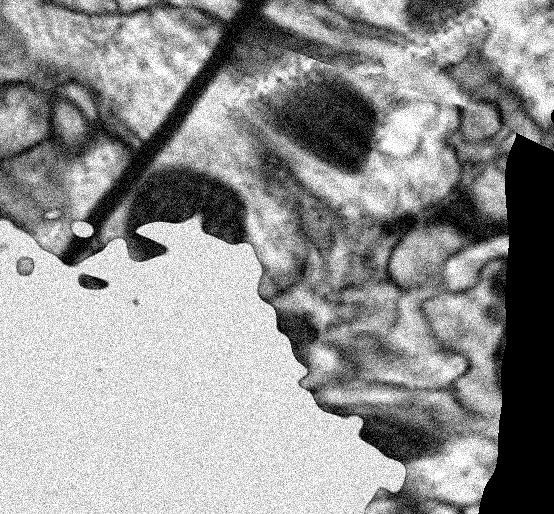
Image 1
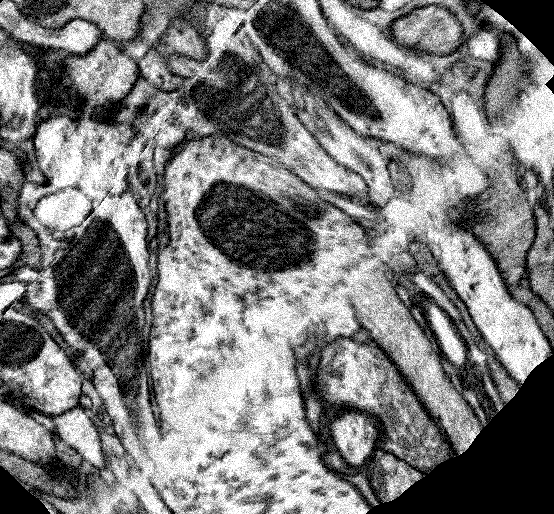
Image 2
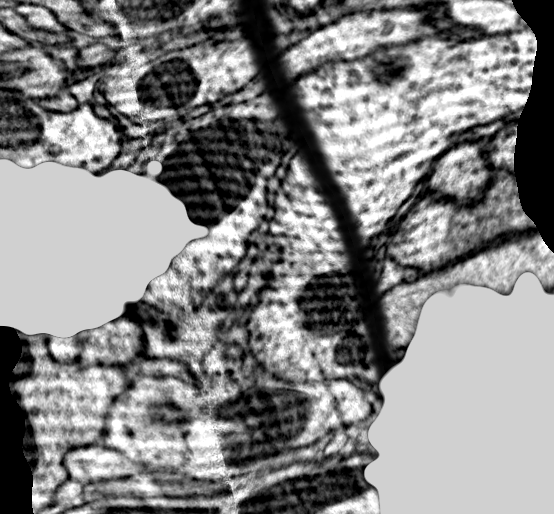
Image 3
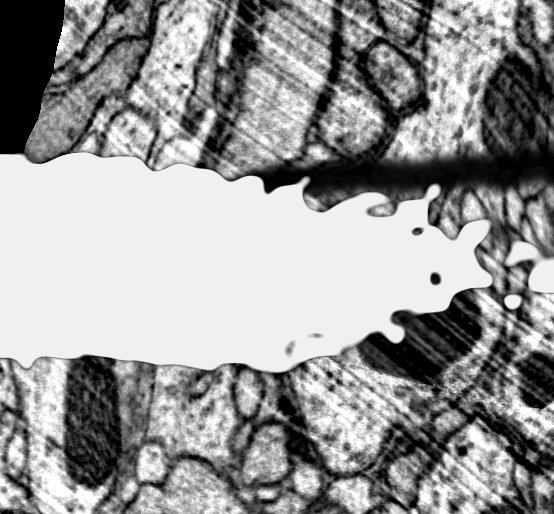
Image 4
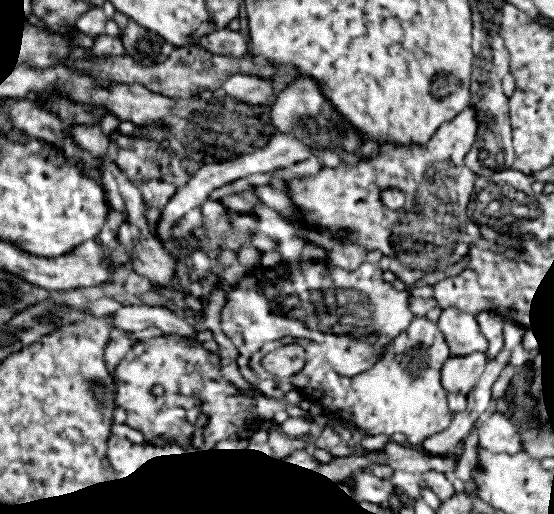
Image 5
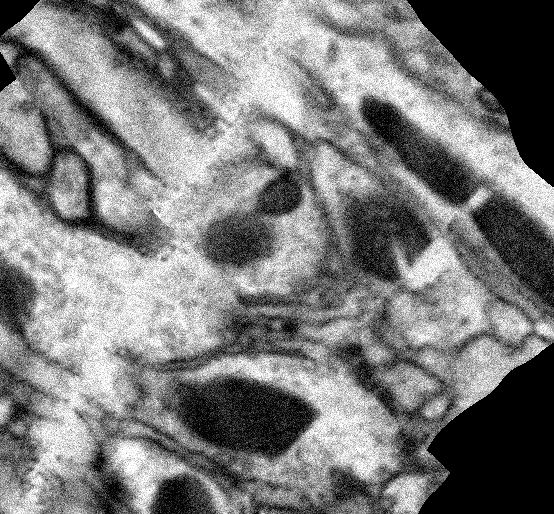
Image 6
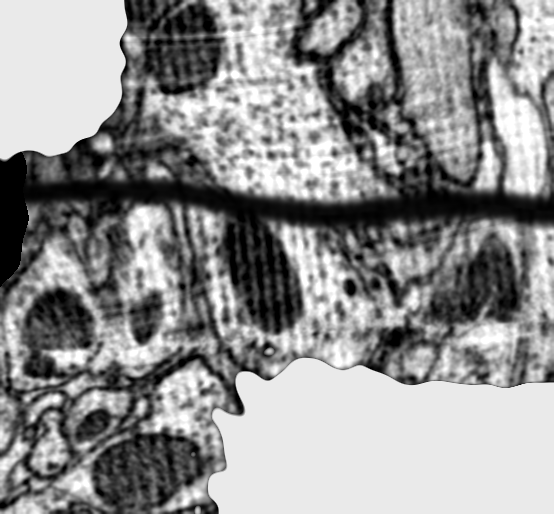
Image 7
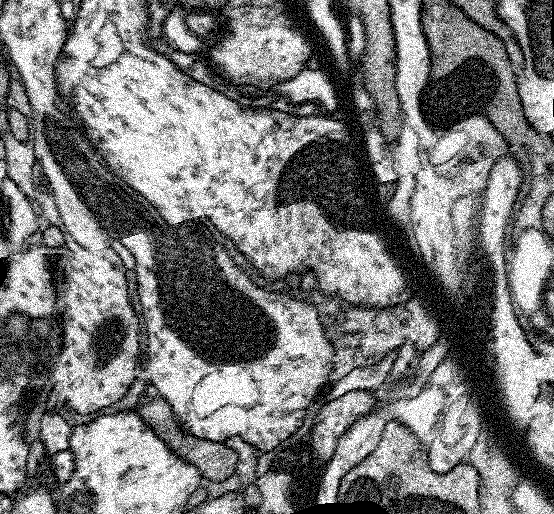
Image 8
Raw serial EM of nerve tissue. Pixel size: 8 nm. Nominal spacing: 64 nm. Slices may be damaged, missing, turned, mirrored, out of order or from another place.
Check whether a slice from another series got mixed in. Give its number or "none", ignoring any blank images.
5

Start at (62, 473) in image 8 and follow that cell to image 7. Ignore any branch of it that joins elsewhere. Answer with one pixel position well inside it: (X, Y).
(141, 408)

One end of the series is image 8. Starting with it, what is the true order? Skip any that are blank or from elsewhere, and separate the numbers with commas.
8, 1, 2, 3, 6, 4, 7

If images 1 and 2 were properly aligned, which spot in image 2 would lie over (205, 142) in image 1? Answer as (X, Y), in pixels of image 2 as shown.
(188, 272)

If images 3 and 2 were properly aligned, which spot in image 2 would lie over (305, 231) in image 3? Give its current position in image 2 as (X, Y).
(185, 278)

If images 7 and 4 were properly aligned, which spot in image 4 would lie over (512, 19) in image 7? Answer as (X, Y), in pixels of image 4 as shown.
(201, 58)

